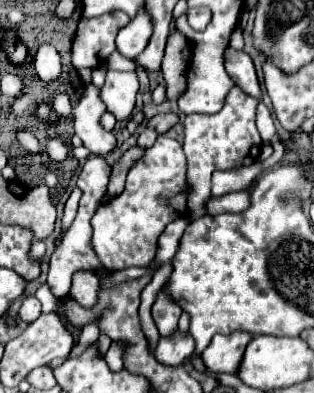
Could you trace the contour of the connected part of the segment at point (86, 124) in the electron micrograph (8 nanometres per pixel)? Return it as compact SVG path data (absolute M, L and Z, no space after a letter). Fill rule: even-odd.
M88 85L74 113L74 131L82 139L82 143L94 155L106 155L114 149L116 139L112 133L104 131L100 125L100 117L104 115L104 103L100 103L98 89Z

